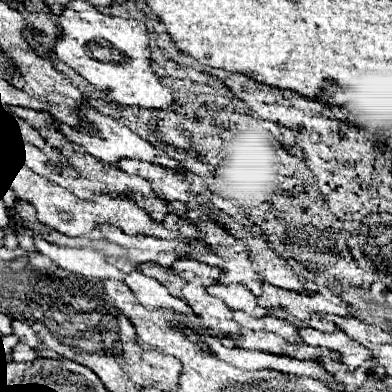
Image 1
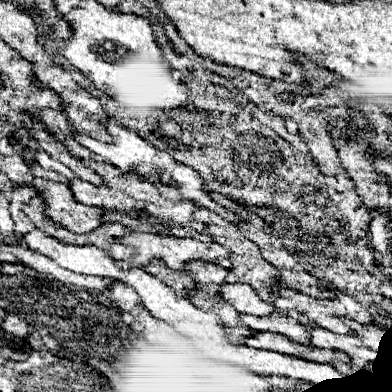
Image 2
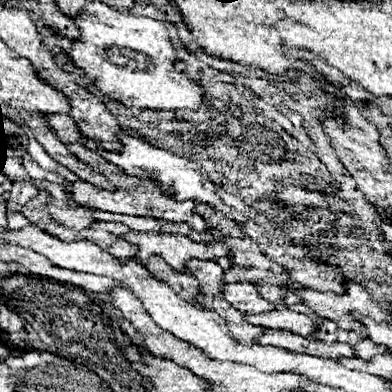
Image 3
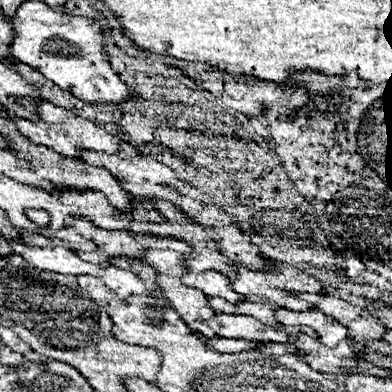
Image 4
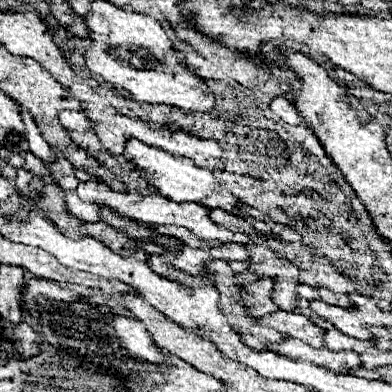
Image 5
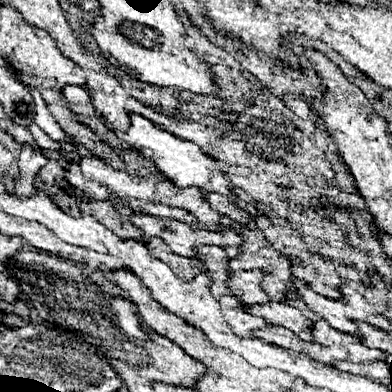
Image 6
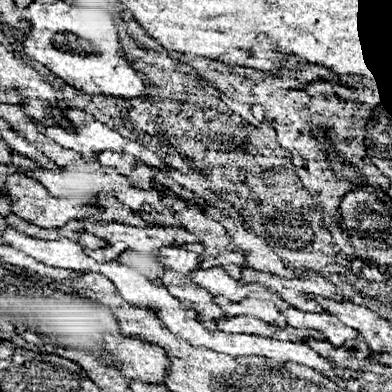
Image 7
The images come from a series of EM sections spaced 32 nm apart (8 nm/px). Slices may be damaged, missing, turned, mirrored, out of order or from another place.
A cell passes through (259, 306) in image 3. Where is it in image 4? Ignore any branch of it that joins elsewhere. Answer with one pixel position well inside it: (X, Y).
(213, 285)

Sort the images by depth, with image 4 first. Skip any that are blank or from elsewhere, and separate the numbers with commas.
4, 1, 7, 2, 3, 6, 5

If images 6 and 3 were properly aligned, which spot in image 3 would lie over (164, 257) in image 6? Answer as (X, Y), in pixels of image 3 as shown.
(164, 274)

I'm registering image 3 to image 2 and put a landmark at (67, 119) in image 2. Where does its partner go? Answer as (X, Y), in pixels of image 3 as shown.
(68, 122)

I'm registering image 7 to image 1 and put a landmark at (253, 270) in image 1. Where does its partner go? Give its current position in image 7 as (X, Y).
(229, 254)

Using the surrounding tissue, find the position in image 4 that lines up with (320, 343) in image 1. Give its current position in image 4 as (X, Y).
(302, 323)

